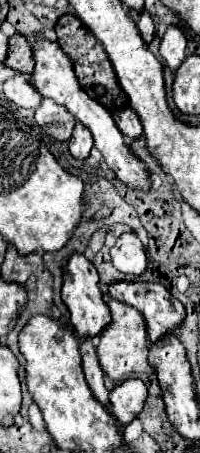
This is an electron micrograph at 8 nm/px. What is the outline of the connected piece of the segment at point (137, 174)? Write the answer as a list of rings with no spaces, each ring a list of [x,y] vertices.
[[[35,33],[31,39],[31,49],[33,49],[33,59],[35,59],[35,73],[33,73],[33,85],[35,89],[43,95],[53,99],[55,103],[67,107],[69,113],[75,115],[75,119],[79,123],[83,123],[91,135],[93,135],[93,147],[103,155],[105,163],[109,165],[109,169],[117,175],[119,181],[123,181],[123,185],[127,185],[129,189],[139,189],[139,191],[149,191],[151,189],[151,177],[147,171],[147,165],[143,161],[139,161],[131,149],[127,147],[125,137],[121,135],[121,131],[117,129],[111,113],[93,97],[87,95],[87,91],[79,85],[75,71],[73,71],[73,63],[71,59],[61,51],[59,43],[49,41],[43,33]]]

